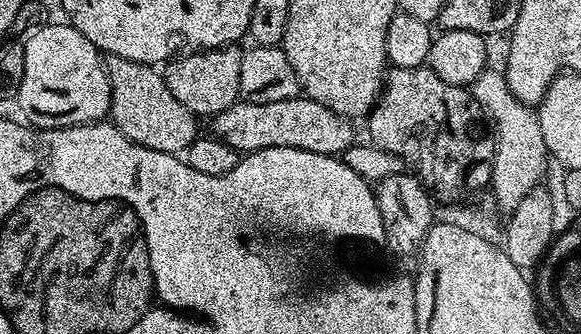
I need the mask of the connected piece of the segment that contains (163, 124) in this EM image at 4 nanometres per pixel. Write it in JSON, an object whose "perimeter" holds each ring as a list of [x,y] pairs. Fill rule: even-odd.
{"perimeter":[[[120,55],[107,56],[105,63],[110,84],[108,117],[112,124],[140,147],[175,155],[185,154],[186,148],[200,135],[200,121],[192,111],[188,111],[188,107],[184,107],[184,103],[178,102],[172,91],[168,91],[165,76],[155,66],[120,59]]]}

